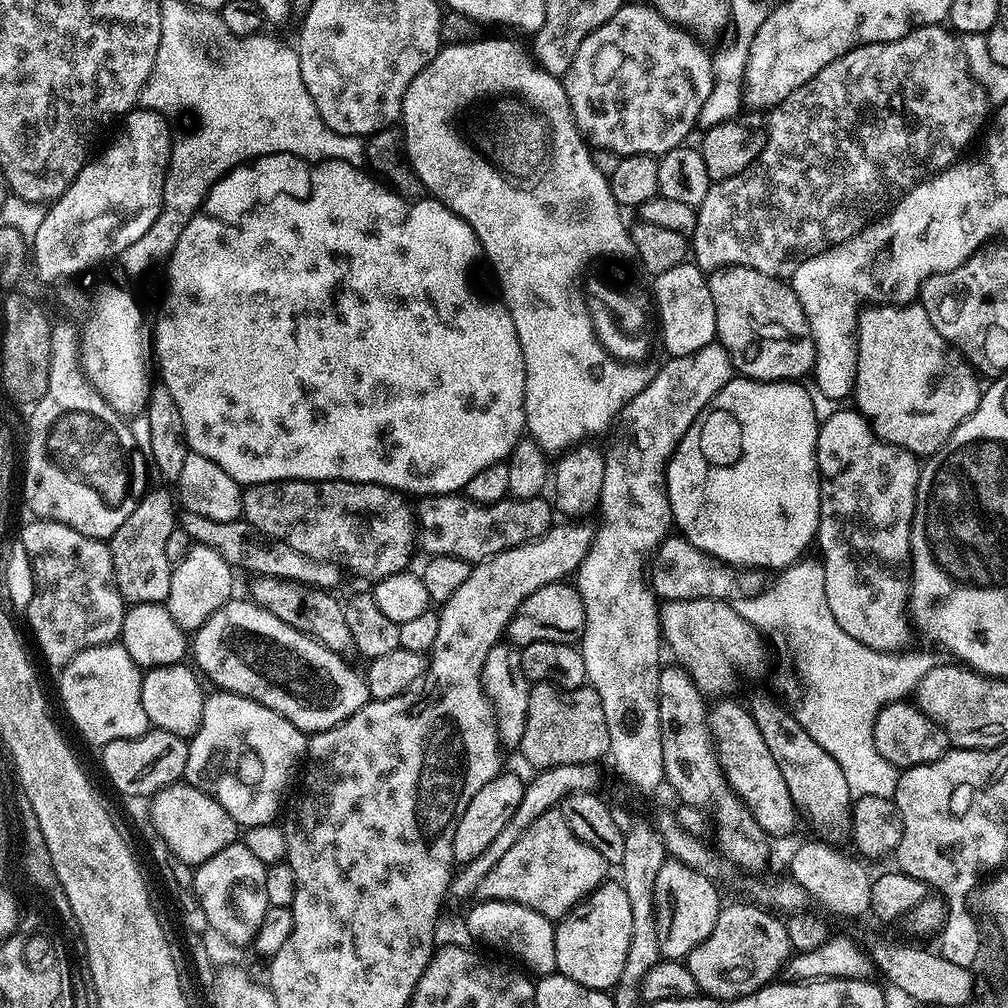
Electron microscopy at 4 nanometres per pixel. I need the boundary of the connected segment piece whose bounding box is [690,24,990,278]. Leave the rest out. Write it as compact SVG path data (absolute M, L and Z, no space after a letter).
M927 24L925 28L916 28L894 42L882 42L879 46L863 44L850 50L842 58L830 62L830 66L818 70L818 74L814 74L814 78L806 82L806 86L798 86L798 90L794 90L790 98L782 101L777 108L771 109L767 116L768 128L766 127L766 139L760 157L746 170L725 180L715 181L709 188L706 198L698 206L696 229L692 231L690 237L690 252L695 264L703 268L705 273L727 265L736 265L753 267L762 274L787 277L795 270L797 264L823 252L829 245L841 244L842 241L858 234L881 214L887 213L904 193L910 191L921 180L928 179L929 176L961 159L965 151L963 148L975 138L976 131L978 136L981 129L985 127L990 116L990 105L982 86L970 74L961 41L947 27Z

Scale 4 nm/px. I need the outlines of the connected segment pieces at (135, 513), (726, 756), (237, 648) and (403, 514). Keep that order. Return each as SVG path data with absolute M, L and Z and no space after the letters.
M148 492L144 497L136 500L136 508L118 526L118 530L112 535L110 547L112 550L112 561L114 562L114 578L120 591L120 596L129 604L164 604L170 594L170 578L174 565L166 558L166 542L170 534L178 526L178 516L172 513L174 508L174 496L168 492Z
M724 698L711 705L708 713L708 727L712 729L712 739L716 746L716 757L720 760L722 770L730 782L732 789L740 795L740 800L754 814L758 826L769 838L776 836L788 836L798 825L798 813L794 802L790 798L790 789L786 787L786 781L782 778L782 770L778 770L778 762L770 754L766 742L762 739L762 733L754 722L751 711L740 704L735 704L732 698Z
M248 598L229 600L201 628L196 629L190 640L190 656L196 659L195 667L205 677L208 675L217 689L245 696L282 714L282 718L306 734L333 728L335 724L350 718L370 699L367 679L361 673L359 676L343 655L330 651L307 633L282 622L281 618L276 618Z
M275 480L249 484L243 494L243 519L263 536L286 542L286 546L294 546L294 550L306 554L306 558L330 562L367 582L405 571L411 565L408 563L412 560L412 551L418 548L418 521L413 505L408 505L409 497L395 488L349 480Z

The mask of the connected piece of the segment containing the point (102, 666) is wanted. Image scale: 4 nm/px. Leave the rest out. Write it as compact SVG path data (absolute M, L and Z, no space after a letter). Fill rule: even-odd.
M99 644L82 650L59 672L64 712L86 743L103 746L122 738L138 738L149 731L146 710L142 710L142 669L126 654L123 644Z

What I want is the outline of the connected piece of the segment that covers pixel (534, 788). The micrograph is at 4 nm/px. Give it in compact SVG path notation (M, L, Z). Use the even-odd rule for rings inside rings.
M599 763L595 764L571 764L570 766L554 766L553 768L542 768L535 773L536 777L525 783L524 793L522 794L522 802L518 802L518 810L514 810L514 814L510 814L510 822L506 822L506 826L502 826L502 830L496 837L494 842L490 842L490 846L486 846L486 850L482 854L478 854L478 858L474 858L470 863L463 865L453 875L450 885L451 895L456 896L472 896L476 891L478 882L482 880L494 868L498 866L498 862L505 856L506 850L510 850L510 846L514 846L514 842L520 840L520 835L526 831L531 824L538 818L542 818L542 814L553 811L563 800L570 794L578 794L579 792L595 792L601 786L600 784L600 767Z

